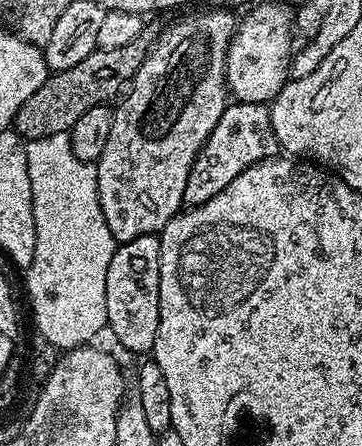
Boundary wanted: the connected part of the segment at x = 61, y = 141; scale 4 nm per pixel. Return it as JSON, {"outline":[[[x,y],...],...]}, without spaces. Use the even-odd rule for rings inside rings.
{"outline":[[[67,132],[50,134],[49,137],[29,140],[25,143],[24,153],[26,154],[26,170],[30,170],[30,194],[34,202],[34,258],[28,263],[26,275],[26,292],[92,292],[92,304],[96,304],[96,312],[92,312],[92,328],[97,328],[101,333],[105,331],[108,319],[106,312],[100,312],[100,300],[106,300],[106,270],[110,270],[110,258],[114,258],[118,242],[110,234],[110,226],[106,226],[106,218],[102,218],[102,206],[98,202],[98,178],[96,177],[95,163],[78,158],[74,154],[72,143]]]}

